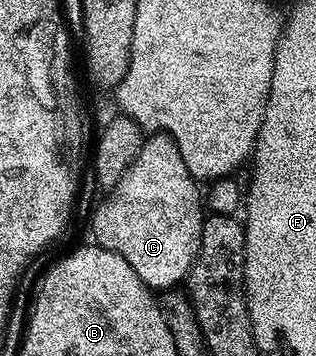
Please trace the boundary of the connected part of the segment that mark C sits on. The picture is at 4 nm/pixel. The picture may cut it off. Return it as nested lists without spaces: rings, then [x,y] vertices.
[[[164,132],[150,133],[142,141],[139,156],[135,156],[127,172],[123,172],[121,179],[106,193],[109,195],[94,208],[92,241],[123,256],[123,260],[135,268],[135,276],[149,285],[150,290],[164,292],[180,287],[189,277],[199,248],[201,225],[207,217],[203,209],[203,190],[197,186],[200,186],[198,179],[187,172],[187,164],[183,164],[183,156],[172,136]]]

